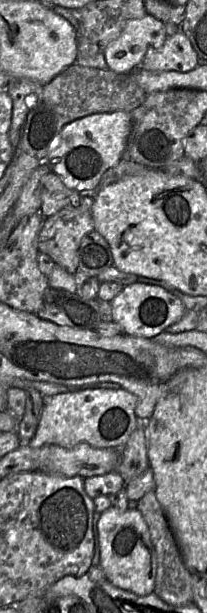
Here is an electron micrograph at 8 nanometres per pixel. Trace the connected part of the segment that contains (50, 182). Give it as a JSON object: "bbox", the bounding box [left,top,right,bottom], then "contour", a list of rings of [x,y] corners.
{"bbox":[40,172,83,218],"contour":[[[53,172],[44,175],[40,182],[41,209],[44,218],[51,217],[66,207],[76,207],[83,195],[68,188]]]}

